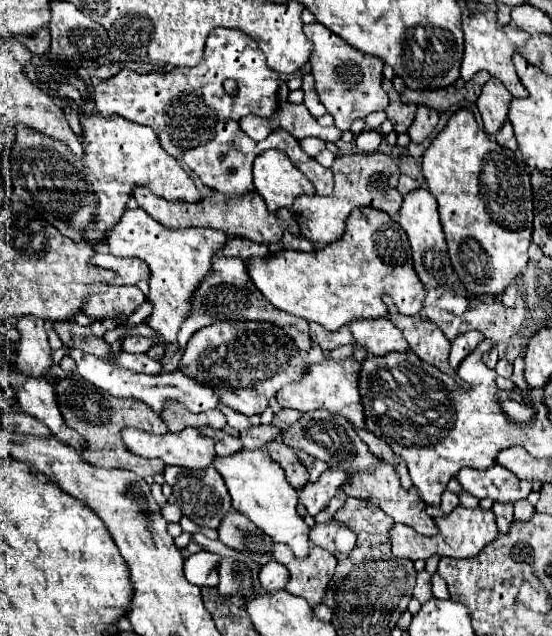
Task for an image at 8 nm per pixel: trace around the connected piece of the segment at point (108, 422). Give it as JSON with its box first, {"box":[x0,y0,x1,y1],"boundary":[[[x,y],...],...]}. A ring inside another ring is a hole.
{"box":[56,377,168,477],"boundary":[[[80,377],[58,379],[56,391],[58,391],[58,403],[64,421],[68,423],[68,427],[76,429],[80,435],[84,435],[84,439],[88,439],[88,451],[84,451],[82,455],[86,463],[104,469],[126,469],[140,477],[162,473],[164,463],[160,463],[160,459],[144,459],[134,455],[132,451],[128,451],[120,435],[124,427],[138,427],[142,431],[156,433],[156,435],[164,435],[164,431],[168,431],[164,421],[158,417],[158,413],[154,413],[146,403],[140,403],[138,399],[112,397],[106,391],[92,387],[92,383],[84,383]]]}

